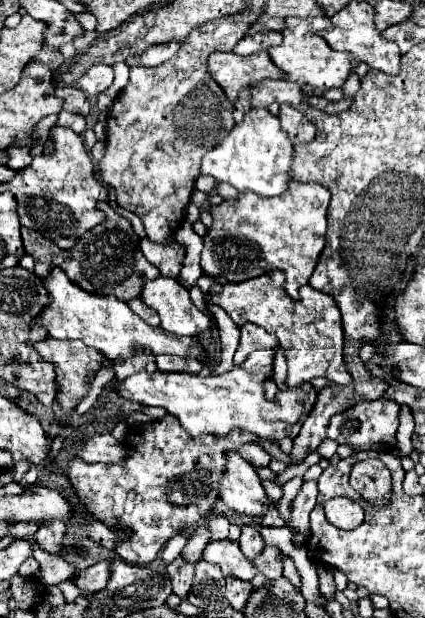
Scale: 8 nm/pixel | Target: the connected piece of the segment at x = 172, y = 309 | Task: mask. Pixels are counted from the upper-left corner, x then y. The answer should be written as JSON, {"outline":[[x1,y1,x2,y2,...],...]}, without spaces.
{"outline":[[159,276,145,282,141,296,149,308,157,310,161,326,177,336,197,336,211,330,211,320,207,314,195,308,189,300,187,288,183,288,175,278]]}

